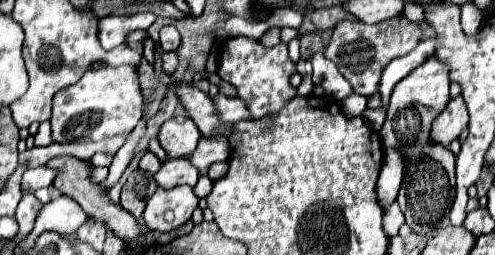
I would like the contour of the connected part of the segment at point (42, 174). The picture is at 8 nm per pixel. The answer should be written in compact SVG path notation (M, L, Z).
M49 167L27 169L21 179L21 189L23 193L35 193L39 187L49 187L53 179L55 179L55 171L51 171Z

